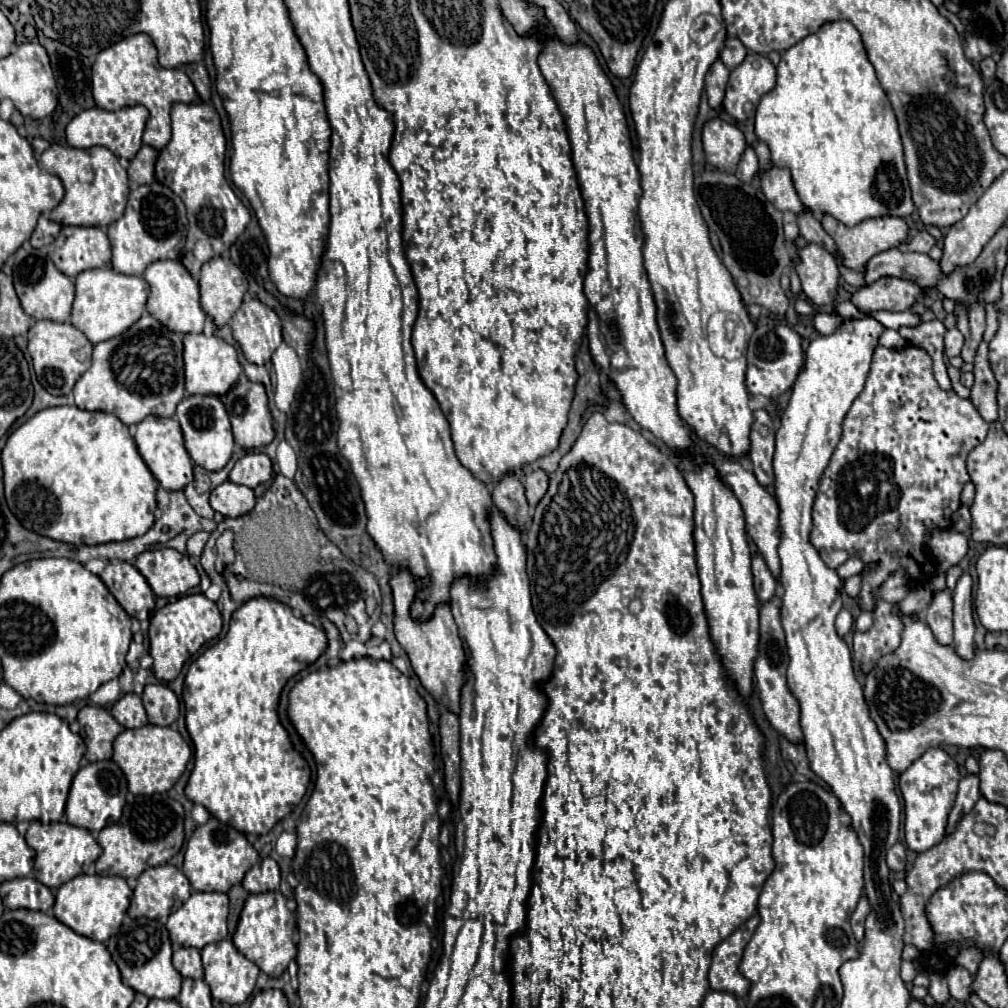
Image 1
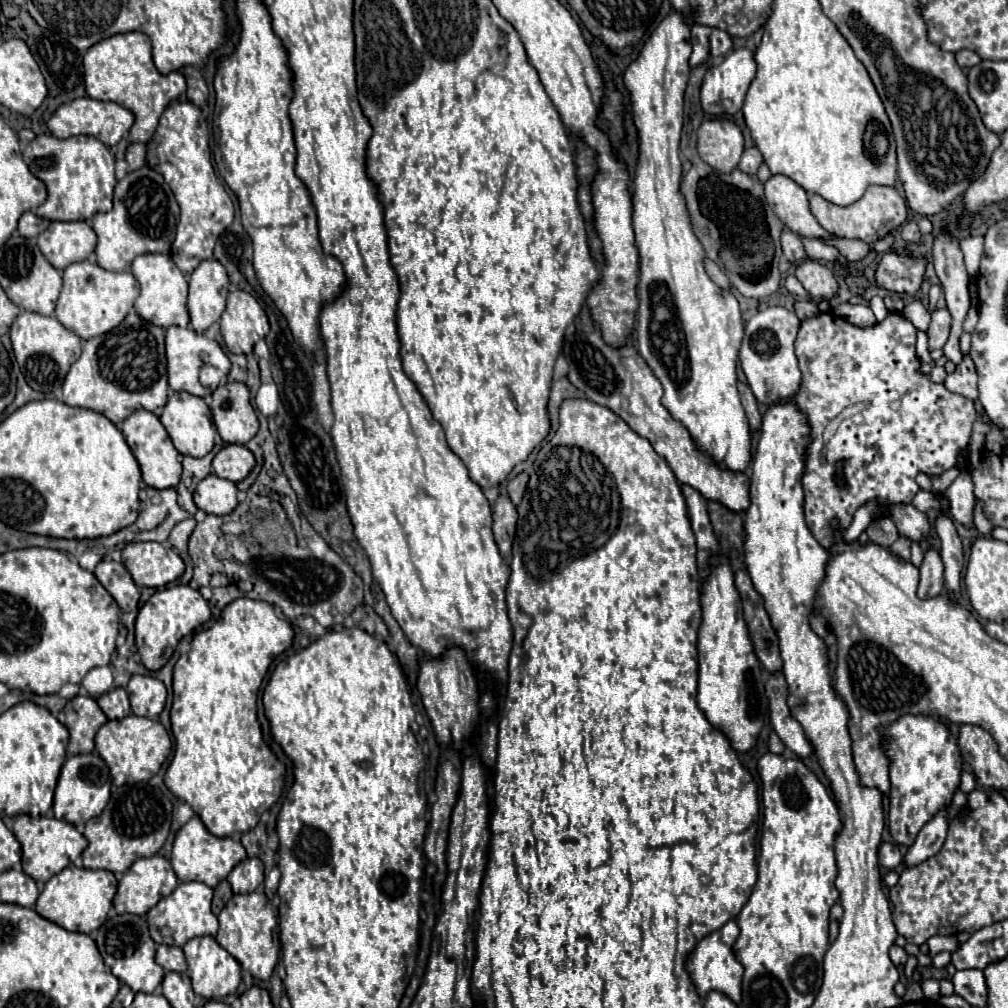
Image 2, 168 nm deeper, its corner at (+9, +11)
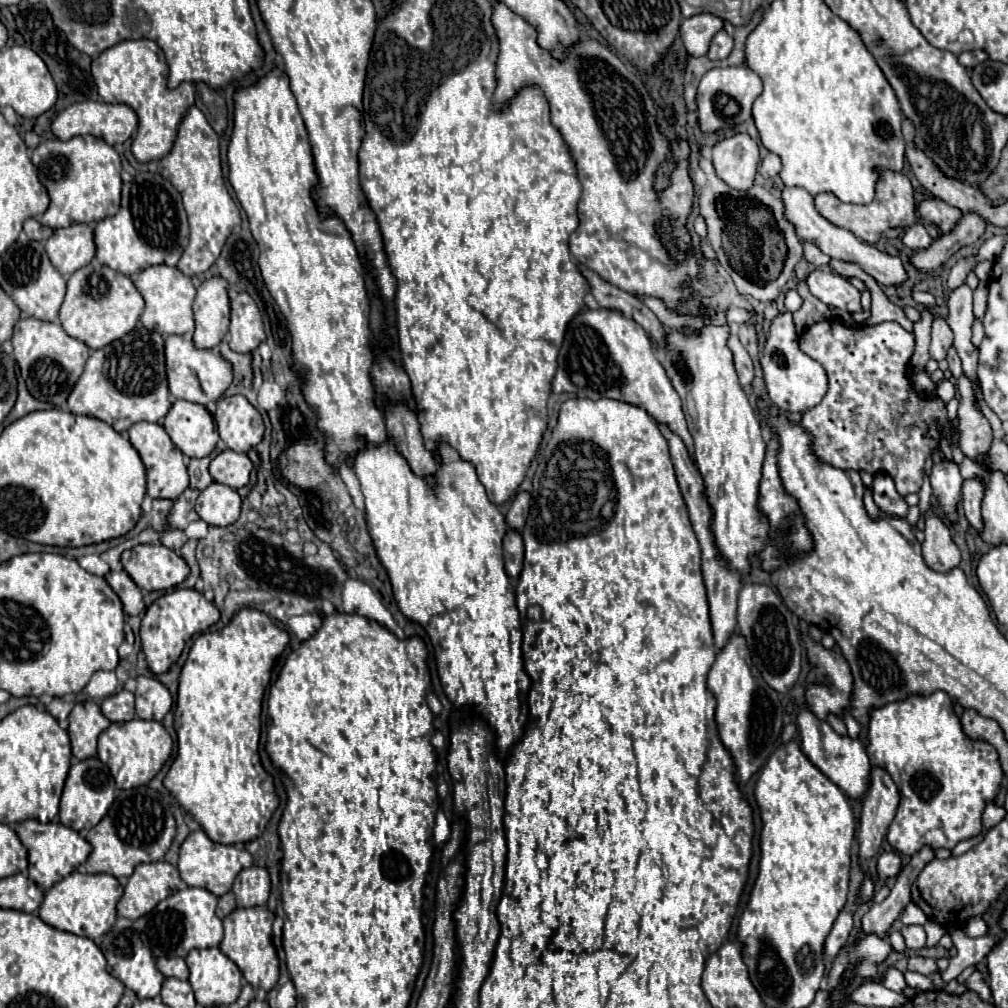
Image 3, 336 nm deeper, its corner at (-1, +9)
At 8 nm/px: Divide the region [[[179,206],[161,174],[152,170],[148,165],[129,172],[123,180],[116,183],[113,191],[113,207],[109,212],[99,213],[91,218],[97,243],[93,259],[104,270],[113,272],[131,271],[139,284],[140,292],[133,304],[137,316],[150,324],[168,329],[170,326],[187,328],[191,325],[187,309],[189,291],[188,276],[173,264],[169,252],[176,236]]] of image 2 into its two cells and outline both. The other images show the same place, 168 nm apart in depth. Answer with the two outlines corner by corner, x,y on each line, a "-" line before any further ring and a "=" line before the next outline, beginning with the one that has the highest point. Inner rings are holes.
148,165
129,172
116,183
113,207
91,218
97,243
93,259
104,270
124,272
141,254
169,254
176,236
179,206
161,174
=
141,254
132,261
130,271
140,288
133,304
137,316
162,329
170,326
187,328
191,325
187,309
188,276
173,264
169,254

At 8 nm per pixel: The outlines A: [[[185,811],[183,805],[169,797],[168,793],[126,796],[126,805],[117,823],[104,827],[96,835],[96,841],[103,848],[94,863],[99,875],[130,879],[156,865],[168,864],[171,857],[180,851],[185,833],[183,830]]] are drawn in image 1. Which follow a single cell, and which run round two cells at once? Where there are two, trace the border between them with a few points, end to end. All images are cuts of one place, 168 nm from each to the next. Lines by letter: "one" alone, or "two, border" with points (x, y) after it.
A: one

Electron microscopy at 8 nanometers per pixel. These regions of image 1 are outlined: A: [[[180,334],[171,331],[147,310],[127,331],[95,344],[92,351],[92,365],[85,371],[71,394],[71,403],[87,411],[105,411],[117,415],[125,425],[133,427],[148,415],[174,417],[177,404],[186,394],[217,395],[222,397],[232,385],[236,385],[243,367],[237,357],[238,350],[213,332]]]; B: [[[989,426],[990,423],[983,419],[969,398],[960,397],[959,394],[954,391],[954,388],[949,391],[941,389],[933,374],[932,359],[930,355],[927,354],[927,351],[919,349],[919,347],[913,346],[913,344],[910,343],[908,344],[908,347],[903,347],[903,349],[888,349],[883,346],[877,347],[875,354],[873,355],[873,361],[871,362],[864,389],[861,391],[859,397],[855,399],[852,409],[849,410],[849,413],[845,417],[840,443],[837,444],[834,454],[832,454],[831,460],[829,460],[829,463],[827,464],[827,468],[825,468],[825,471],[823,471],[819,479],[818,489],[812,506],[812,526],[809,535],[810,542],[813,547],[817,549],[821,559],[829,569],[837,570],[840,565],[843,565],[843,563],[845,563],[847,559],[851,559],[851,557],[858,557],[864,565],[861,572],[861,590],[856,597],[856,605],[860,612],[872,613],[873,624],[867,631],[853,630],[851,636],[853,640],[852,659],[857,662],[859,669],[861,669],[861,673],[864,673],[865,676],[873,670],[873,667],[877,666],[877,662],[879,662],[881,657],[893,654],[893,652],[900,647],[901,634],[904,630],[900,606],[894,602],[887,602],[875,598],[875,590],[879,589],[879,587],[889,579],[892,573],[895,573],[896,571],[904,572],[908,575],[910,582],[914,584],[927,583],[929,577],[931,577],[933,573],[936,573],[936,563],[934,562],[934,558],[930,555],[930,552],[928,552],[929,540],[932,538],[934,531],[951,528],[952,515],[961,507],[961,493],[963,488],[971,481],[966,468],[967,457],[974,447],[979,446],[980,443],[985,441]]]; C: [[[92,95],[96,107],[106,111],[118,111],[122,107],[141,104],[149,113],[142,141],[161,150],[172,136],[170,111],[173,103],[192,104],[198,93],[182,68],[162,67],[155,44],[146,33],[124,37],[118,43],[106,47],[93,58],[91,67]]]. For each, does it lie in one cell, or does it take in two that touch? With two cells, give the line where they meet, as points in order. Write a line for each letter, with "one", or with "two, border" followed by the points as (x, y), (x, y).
A: two, border (183, 335), (182, 361), (184, 366), (184, 389), (187, 392)
B: one
C: one

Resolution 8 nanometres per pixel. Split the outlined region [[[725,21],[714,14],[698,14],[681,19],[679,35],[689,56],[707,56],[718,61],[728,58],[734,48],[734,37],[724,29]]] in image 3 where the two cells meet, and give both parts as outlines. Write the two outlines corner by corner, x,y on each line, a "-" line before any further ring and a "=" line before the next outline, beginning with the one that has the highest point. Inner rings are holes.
698,14
692,18
681,19
679,35
689,56
707,56
712,38
724,29
725,21
714,14
=
725,29
720,30
712,38
707,57
714,61
723,60
730,56
733,48
734,37
726,32

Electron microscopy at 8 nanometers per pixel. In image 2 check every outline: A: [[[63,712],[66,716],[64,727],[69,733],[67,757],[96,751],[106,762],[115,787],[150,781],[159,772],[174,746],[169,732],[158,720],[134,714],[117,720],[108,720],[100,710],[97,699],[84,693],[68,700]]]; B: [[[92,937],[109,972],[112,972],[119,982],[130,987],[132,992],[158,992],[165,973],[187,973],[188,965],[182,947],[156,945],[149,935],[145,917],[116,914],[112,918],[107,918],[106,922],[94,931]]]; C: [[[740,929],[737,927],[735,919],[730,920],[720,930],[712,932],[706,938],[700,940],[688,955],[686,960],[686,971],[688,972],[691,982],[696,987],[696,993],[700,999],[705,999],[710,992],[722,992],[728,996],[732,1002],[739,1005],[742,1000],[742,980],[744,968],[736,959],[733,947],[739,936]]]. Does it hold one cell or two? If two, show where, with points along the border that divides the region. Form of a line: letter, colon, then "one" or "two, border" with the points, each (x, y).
A: two, border (108, 721), (95, 732), (93, 737), (95, 750)
B: two, border (157, 945), (154, 958), (165, 972)
C: one

